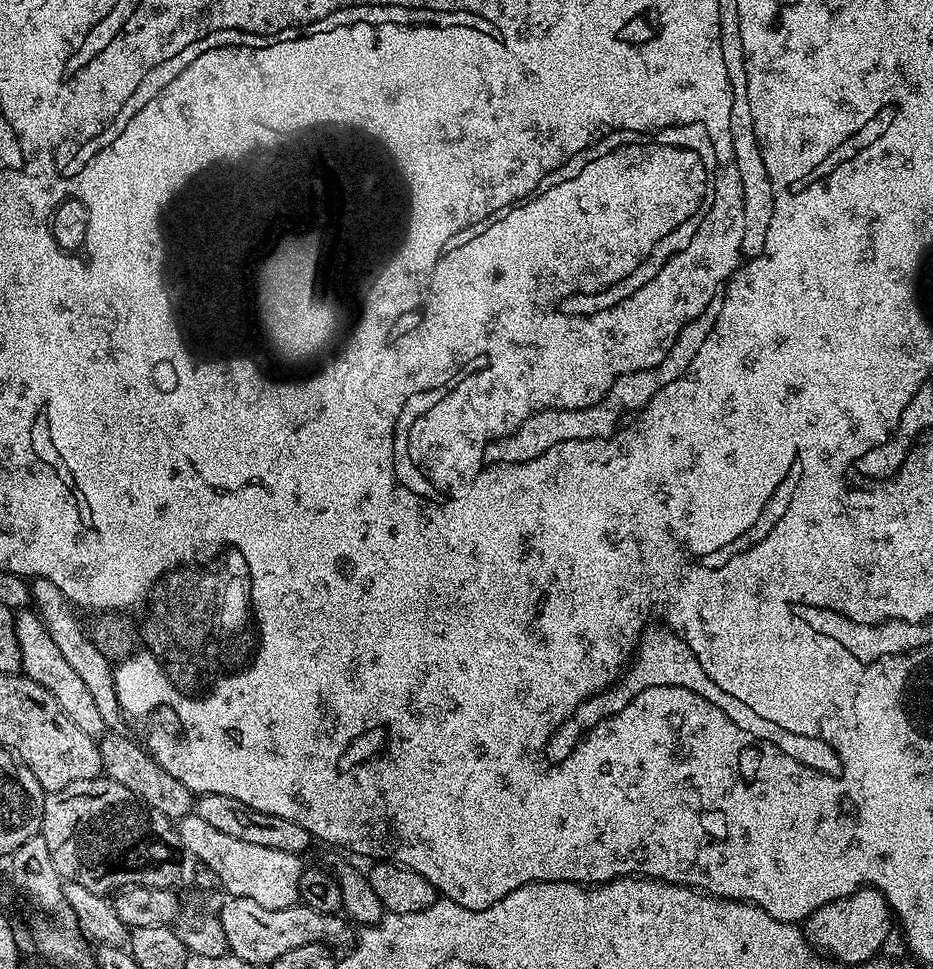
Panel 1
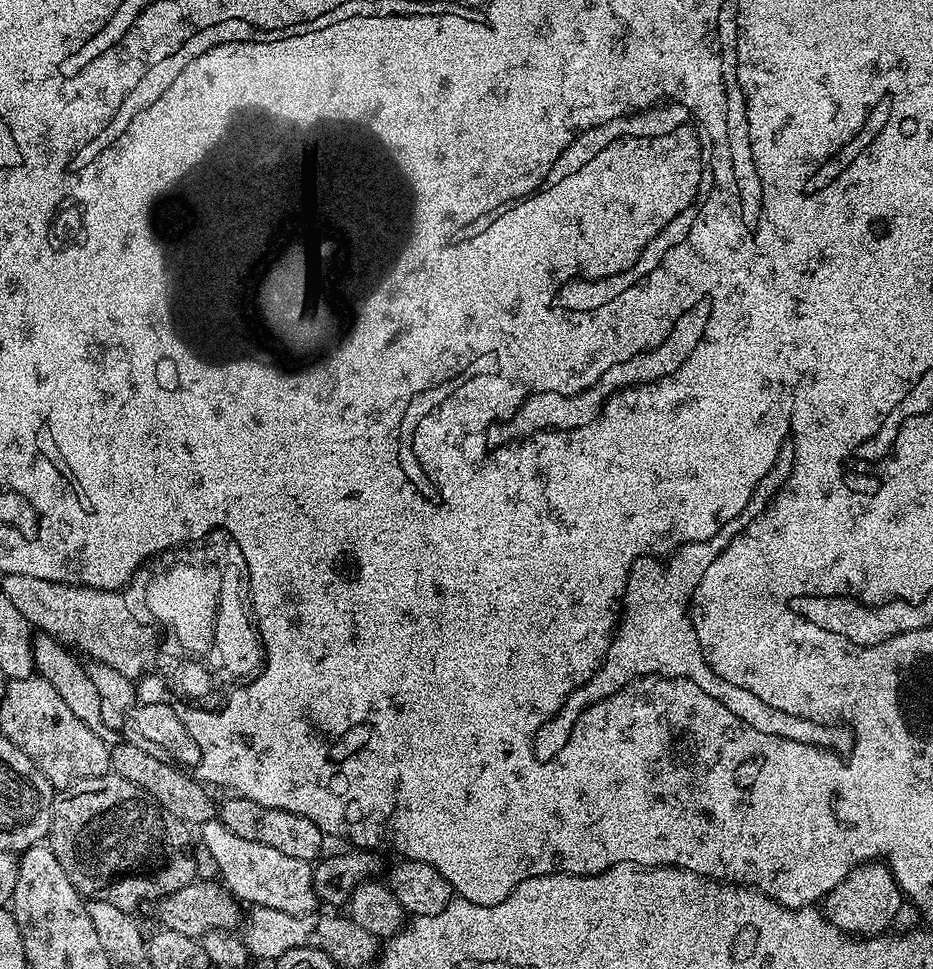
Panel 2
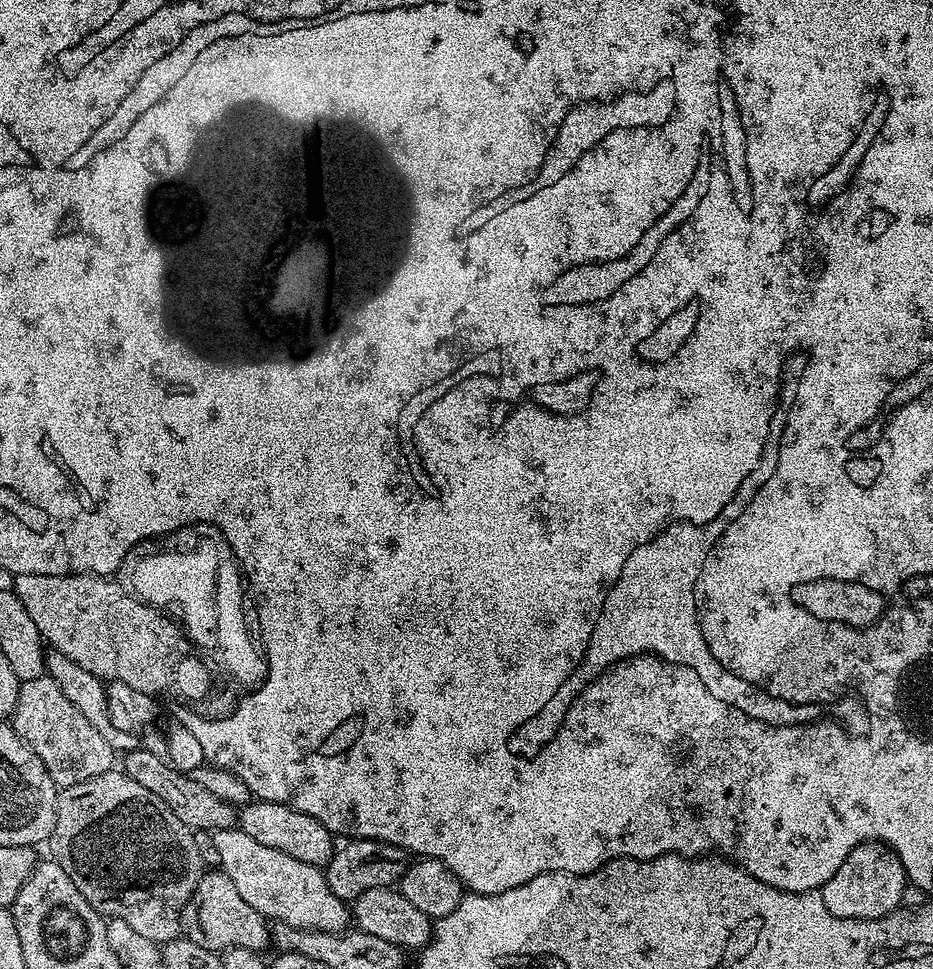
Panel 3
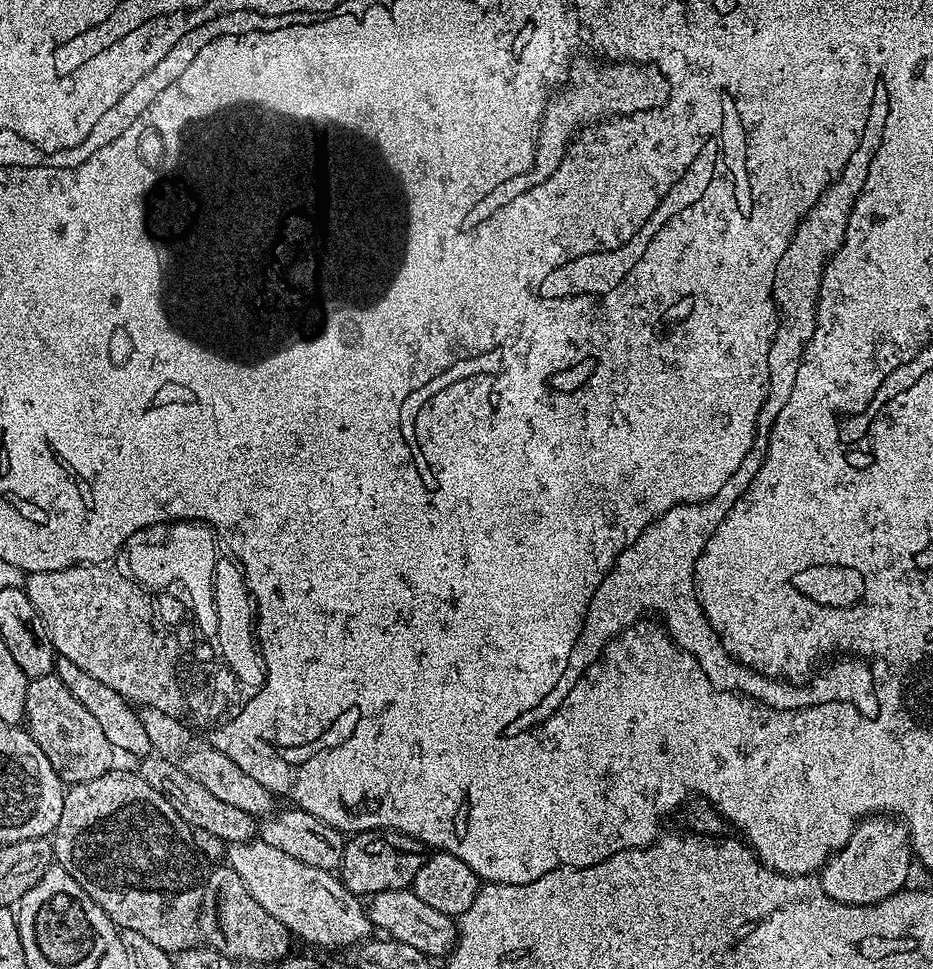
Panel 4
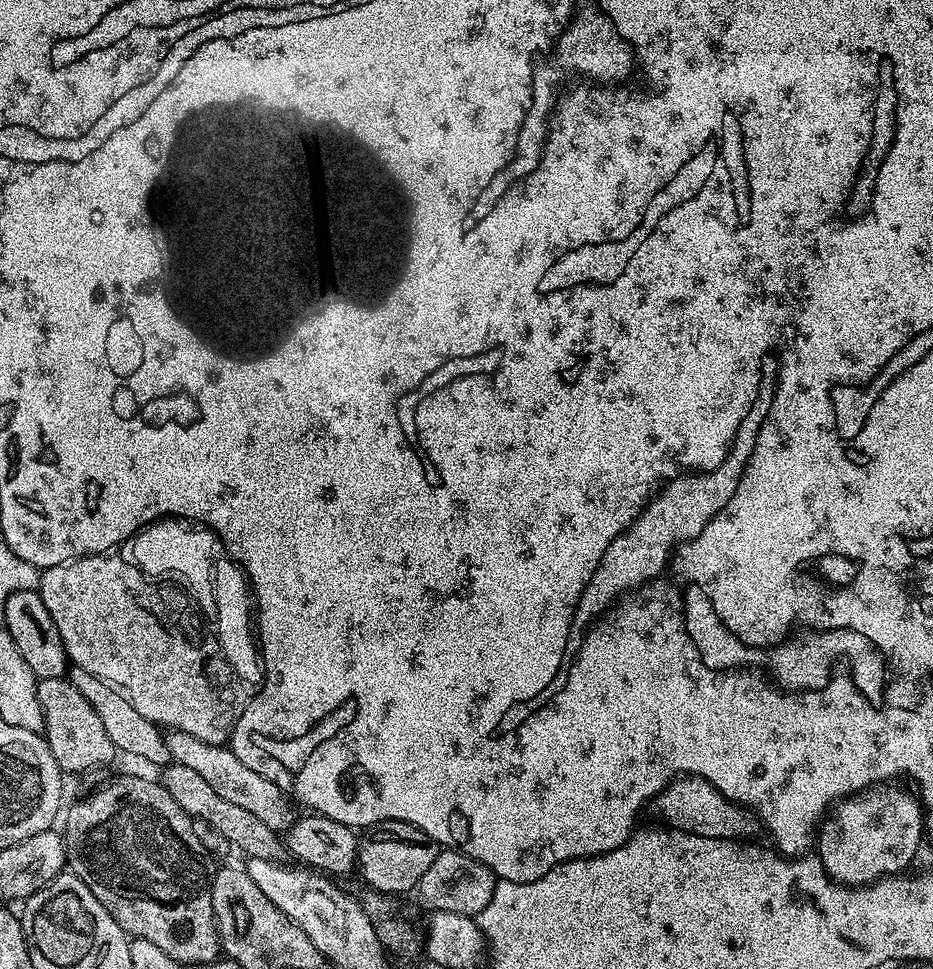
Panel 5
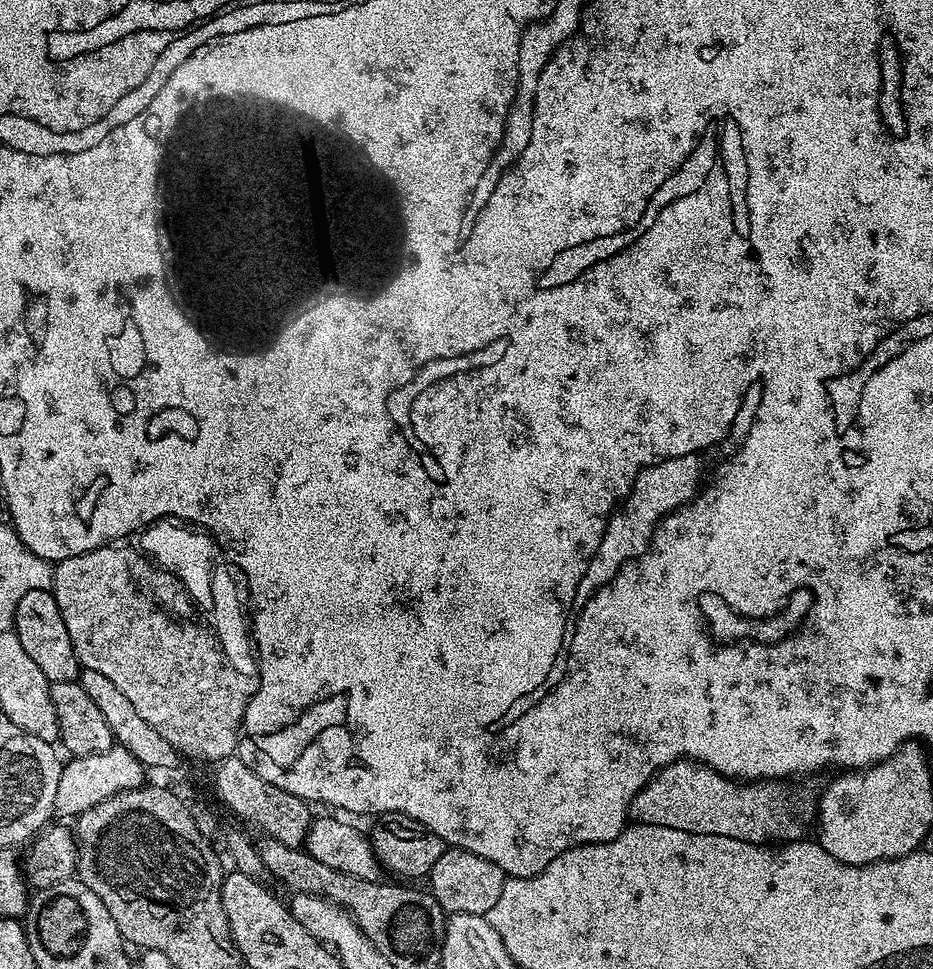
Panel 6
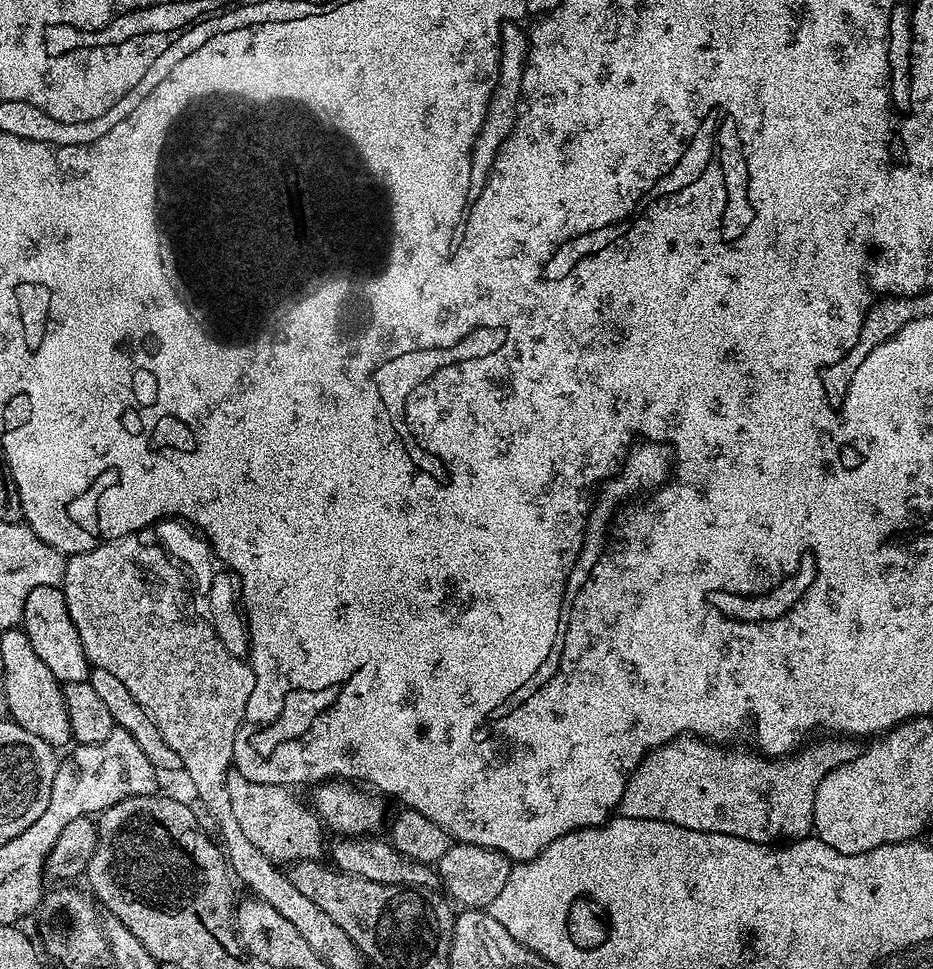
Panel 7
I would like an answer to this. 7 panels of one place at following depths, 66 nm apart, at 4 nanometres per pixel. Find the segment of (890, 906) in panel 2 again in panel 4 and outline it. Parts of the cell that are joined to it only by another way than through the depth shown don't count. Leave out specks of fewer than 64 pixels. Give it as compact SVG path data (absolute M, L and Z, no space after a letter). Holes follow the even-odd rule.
M877 814L861 820L856 825L846 846L834 852L832 857L824 863L818 873L818 879L822 890L826 890L828 897L837 904L876 904L880 900L885 900L887 896L901 891L909 883L907 882L908 871L911 870L912 864L914 868L914 853L908 838L908 829L899 819L891 815Z

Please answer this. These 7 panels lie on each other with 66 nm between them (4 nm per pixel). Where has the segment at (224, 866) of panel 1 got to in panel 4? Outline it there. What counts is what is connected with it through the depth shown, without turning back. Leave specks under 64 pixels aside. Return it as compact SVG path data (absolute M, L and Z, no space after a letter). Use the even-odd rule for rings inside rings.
M259 838L229 844L226 864L242 878L250 898L278 918L297 941L305 940L320 948L351 950L373 935L361 897L346 890L339 875L318 870L318 866L306 866L306 862L282 854L282 850L274 850L274 846L266 846Z

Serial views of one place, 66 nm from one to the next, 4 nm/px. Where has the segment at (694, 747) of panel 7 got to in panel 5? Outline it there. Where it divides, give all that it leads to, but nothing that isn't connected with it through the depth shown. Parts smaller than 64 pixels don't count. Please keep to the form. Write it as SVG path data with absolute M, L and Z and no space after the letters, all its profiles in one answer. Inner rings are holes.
M680 776L673 780L663 792L659 792L656 796L654 808L660 811L660 816L664 819L661 821L667 827L698 834L702 838L740 840L747 837L744 835L747 834L753 820L749 809L741 808L740 805L725 798L719 788L715 788L700 776Z

